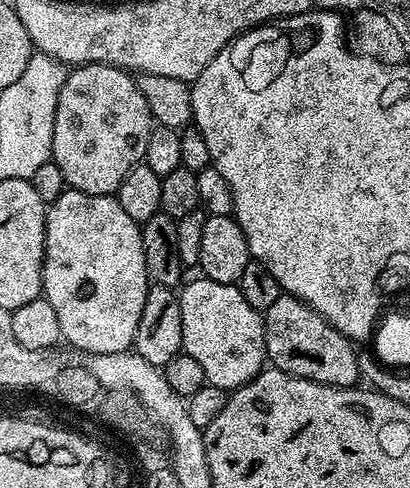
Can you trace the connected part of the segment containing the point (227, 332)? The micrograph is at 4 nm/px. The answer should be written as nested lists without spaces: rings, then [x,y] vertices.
[[[188,279],[182,285],[183,292],[181,288],[178,293],[183,352],[205,370],[207,383],[234,390],[254,380],[265,367],[267,347],[263,317],[249,306],[249,302],[245,302],[245,294],[241,294],[236,285],[198,279]]]

